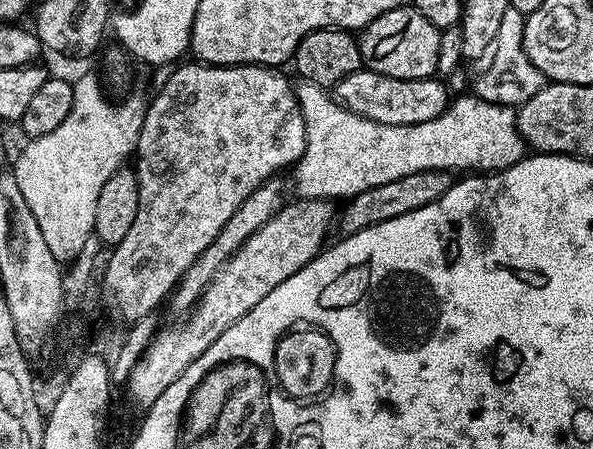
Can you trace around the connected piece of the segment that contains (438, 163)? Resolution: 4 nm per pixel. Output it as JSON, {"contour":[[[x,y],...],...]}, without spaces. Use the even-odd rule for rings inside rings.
{"contour":[[[301,79],[293,82],[294,94],[298,100],[298,106],[302,109],[304,115],[304,127],[306,128],[306,146],[304,147],[304,155],[298,161],[297,165],[293,166],[292,174],[294,173],[294,185],[292,181],[292,189],[294,189],[299,198],[302,199],[325,199],[327,201],[337,202],[338,197],[341,199],[349,199],[360,195],[360,191],[368,191],[368,187],[380,187],[380,183],[392,183],[392,179],[401,179],[404,175],[416,175],[416,171],[436,171],[437,169],[445,169],[447,171],[459,171],[458,169],[466,169],[462,171],[497,171],[507,169],[521,161],[527,156],[528,146],[525,139],[520,135],[518,130],[518,115],[511,106],[501,105],[500,103],[492,103],[486,101],[482,97],[467,95],[467,97],[455,96],[446,109],[436,115],[436,119],[428,119],[428,123],[412,123],[411,125],[385,125],[384,123],[376,123],[372,119],[364,119],[360,115],[356,115],[352,111],[348,111],[345,107],[338,104],[337,100],[323,86],[304,81]]]}

